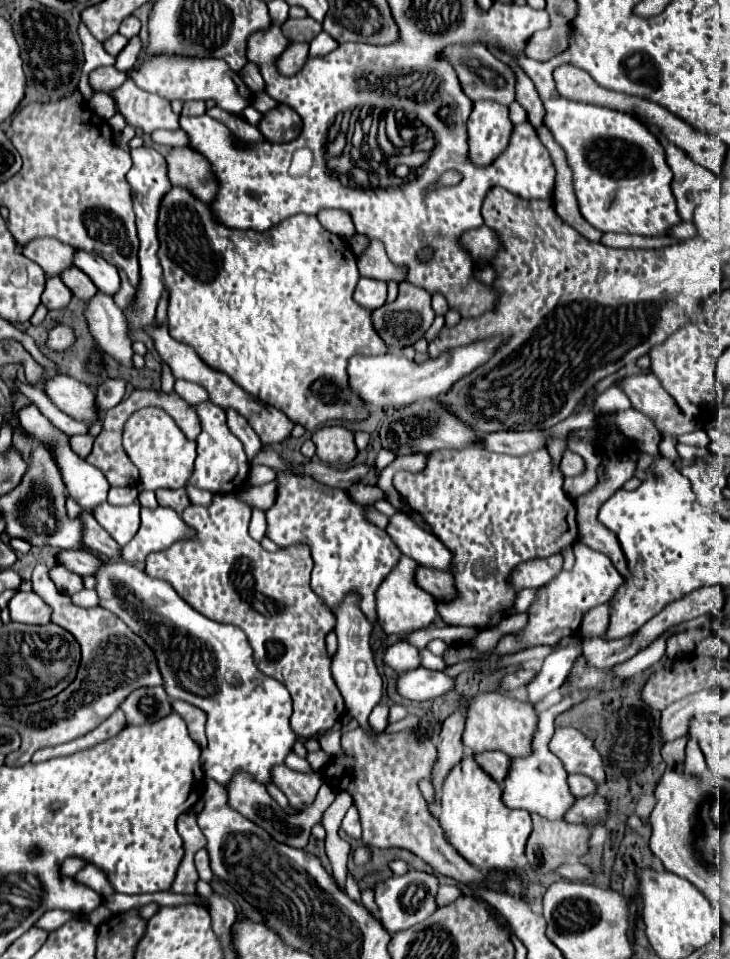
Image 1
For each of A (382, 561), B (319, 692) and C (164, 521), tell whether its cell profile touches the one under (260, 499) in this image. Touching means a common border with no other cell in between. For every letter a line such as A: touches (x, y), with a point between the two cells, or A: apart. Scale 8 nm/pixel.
A: touches (274, 496)
B: touches (244, 501)
C: apart

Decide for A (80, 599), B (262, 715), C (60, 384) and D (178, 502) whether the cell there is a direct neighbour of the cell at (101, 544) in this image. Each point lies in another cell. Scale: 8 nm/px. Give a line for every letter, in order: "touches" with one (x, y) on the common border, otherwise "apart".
A: apart
B: touches (110, 558)
C: apart
D: apart

